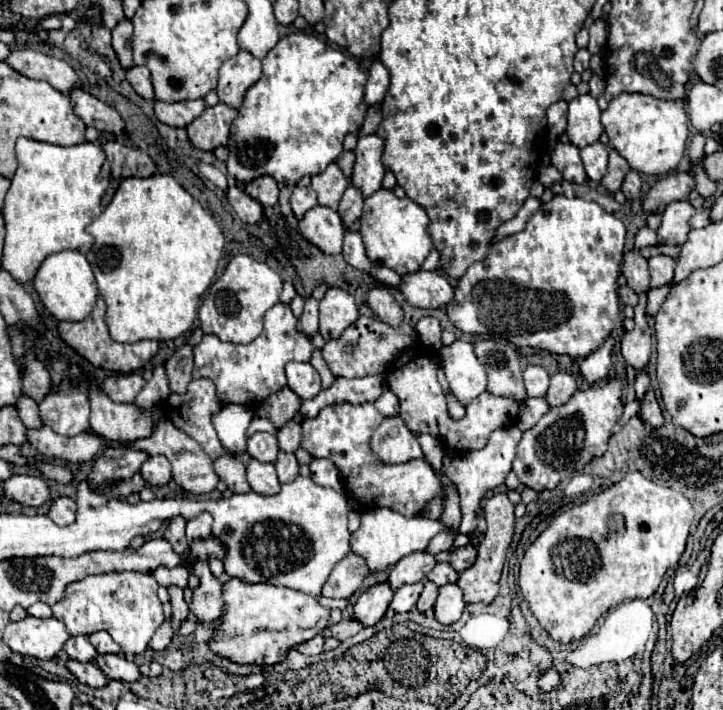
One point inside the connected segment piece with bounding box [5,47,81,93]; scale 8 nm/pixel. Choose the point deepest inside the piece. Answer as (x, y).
(30, 63)

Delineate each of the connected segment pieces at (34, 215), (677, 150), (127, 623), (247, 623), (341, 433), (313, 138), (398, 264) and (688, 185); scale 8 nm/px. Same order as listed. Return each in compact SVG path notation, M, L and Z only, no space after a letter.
M19 137L15 153L19 167L11 179L3 207L7 235L1 269L11 273L15 281L27 283L35 277L47 255L67 249L87 253L91 249L93 237L85 227L95 215L99 215L101 197L109 183L99 181L101 165L105 163L105 153L99 141L61 147Z
M621 93L613 101L609 101L609 107L603 111L601 123L605 127L605 133L609 135L611 145L619 149L631 169L639 173L669 173L679 165L685 153L685 141L689 135L685 99L665 101L643 93Z
M113 571L87 575L83 581L69 585L63 601L55 603L51 609L53 617L65 623L69 635L91 635L105 629L125 655L139 655L147 649L151 635L165 619L157 587L159 585L151 573Z
M235 577L223 585L223 599L225 613L223 621L217 625L215 637L211 639L211 649L235 663L279 663L289 649L319 635L329 625L331 615L331 609L323 607L313 595L267 583L251 585Z
M329 405L327 409L319 411L319 417L311 421L305 419L301 423L301 447L311 457L325 457L337 465L347 491L361 501L361 509L389 507L405 517L413 517L431 497L435 497L439 491L439 481L435 471L423 459L407 461L403 465L381 465L375 461L373 453L369 451L369 437L379 427L379 423L379 411L373 405L359 405L359 409L353 405Z
M293 31L279 39L279 43L263 59L263 77L245 93L239 115L231 125L231 157L227 159L229 173L247 183L261 175L271 175L279 185L295 185L303 175L317 175L329 163L335 163L343 153L343 139L347 133L357 133L363 127L369 105L363 101L369 71L361 67L359 59L349 57L313 33Z
M379 189L365 199L361 215L361 235L367 239L367 255L373 261L383 261L383 265L395 269L399 275L415 273L421 263L429 257L431 237L427 235L429 217L423 207L411 199L397 199L393 191Z
M669 173L659 179L643 201L647 213L663 213L665 207L673 201L683 201L695 189L695 179L691 173Z

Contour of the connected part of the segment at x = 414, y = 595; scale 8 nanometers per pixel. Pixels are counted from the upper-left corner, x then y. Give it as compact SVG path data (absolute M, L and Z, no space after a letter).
M423 581L413 583L413 585L403 585L401 589L395 591L395 597L391 601L391 607L395 609L395 613L407 613L411 609L415 609L415 603L423 591Z

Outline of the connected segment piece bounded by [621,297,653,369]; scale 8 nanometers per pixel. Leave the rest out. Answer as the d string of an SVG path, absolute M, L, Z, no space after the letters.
M641 297L639 305L635 307L635 329L627 331L625 337L621 339L623 359L633 369L643 369L647 365L649 355L651 355L651 347L653 347L651 329L645 319L645 305L647 305L647 297Z

